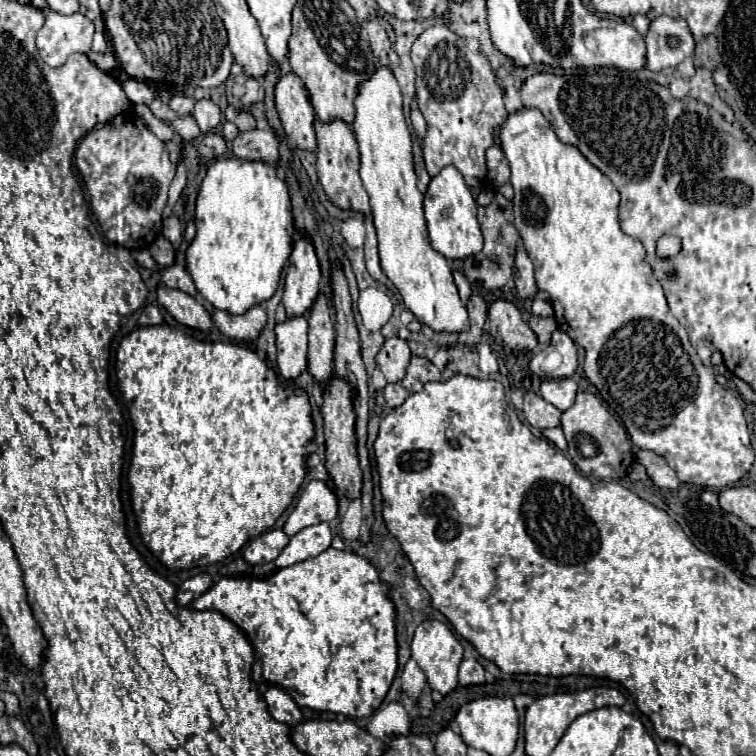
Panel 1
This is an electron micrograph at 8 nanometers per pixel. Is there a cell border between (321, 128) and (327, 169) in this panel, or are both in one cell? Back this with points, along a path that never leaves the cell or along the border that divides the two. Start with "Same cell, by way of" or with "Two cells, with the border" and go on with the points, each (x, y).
Same cell, by way of (325, 168)

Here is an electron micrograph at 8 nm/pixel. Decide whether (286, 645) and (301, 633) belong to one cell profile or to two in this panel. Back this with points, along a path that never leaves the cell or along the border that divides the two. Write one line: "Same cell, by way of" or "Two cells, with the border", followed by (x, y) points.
Same cell, by way of (293, 641)

